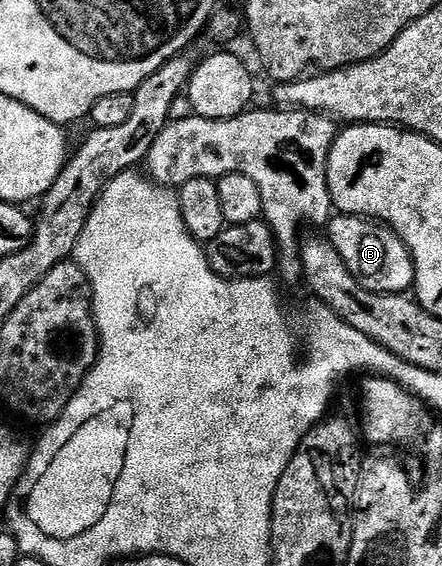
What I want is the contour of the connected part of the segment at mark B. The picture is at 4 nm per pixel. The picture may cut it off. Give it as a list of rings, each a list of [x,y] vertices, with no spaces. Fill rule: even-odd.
[[[349,213],[333,215],[327,226],[329,242],[339,251],[347,271],[367,291],[372,293],[408,294],[414,288],[415,267],[409,248],[388,225],[367,217],[353,217]]]

